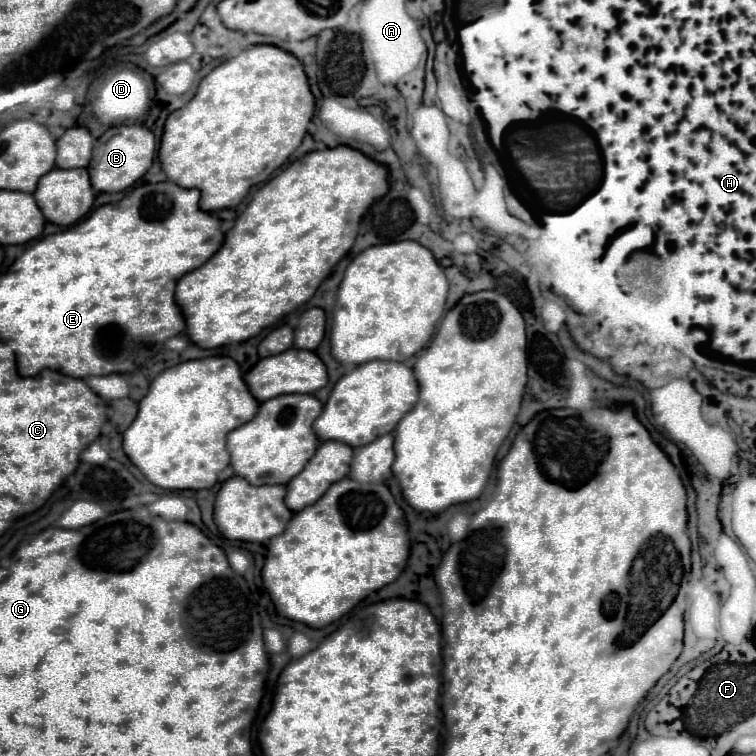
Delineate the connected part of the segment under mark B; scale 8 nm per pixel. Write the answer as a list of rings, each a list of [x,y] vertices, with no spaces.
[[[140,124],[110,128],[98,140],[100,142],[96,146],[94,158],[88,166],[90,182],[96,192],[122,192],[130,188],[134,182],[138,182],[146,174],[146,170],[152,166],[156,140],[154,140],[154,134]]]

